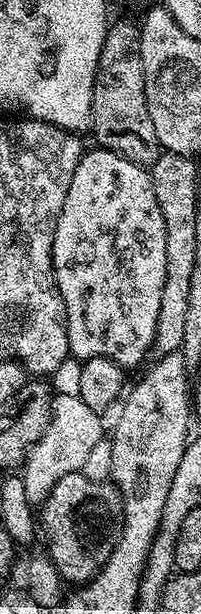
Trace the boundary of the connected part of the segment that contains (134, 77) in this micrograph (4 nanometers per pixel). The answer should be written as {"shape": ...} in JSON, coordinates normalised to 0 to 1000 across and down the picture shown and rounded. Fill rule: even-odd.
{"shape":[[[677,36],[582,37],[567,44],[557,39],[527,49],[463,134],[453,220],[483,225],[478,238],[498,244],[547,246],[741,275],[811,248],[771,223],[771,204],[751,204],[751,184],[731,178],[711,99],[692,86],[697,62],[701,47]]]}

